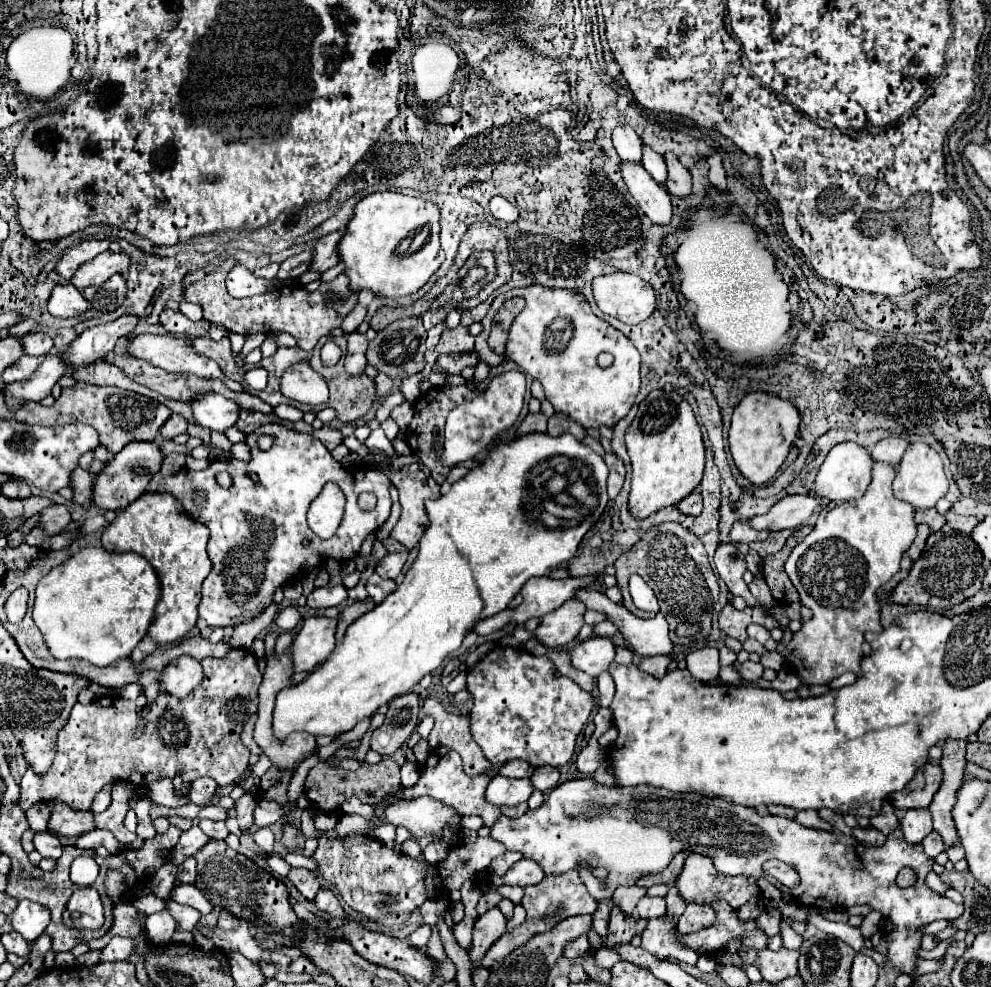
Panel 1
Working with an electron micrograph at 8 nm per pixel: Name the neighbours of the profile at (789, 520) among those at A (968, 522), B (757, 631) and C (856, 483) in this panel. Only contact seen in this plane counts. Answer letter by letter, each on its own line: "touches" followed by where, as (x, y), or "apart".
A: apart
B: apart
C: touches (819, 496)

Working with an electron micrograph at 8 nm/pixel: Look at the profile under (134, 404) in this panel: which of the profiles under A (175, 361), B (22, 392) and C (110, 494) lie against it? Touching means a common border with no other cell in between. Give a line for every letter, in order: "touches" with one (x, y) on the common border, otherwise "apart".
A: apart
B: touches (25, 401)
C: touches (134, 441)

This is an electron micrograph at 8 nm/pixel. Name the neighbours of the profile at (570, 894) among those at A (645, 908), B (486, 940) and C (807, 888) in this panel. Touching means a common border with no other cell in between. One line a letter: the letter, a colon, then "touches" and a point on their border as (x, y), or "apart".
A: apart
B: touches (493, 945)
C: touches (580, 879)

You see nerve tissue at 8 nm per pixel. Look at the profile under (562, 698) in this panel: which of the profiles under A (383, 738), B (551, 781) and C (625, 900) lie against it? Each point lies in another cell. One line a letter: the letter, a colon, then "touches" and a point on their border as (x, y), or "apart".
A: apart
B: touches (547, 765)
C: apart

